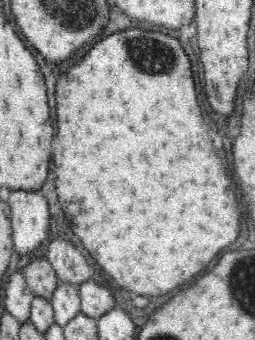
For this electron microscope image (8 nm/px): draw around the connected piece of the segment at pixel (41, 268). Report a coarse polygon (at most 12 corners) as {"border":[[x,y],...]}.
{"border":[[46,257],[32,258],[24,276],[34,296],[50,301],[59,283]]}

